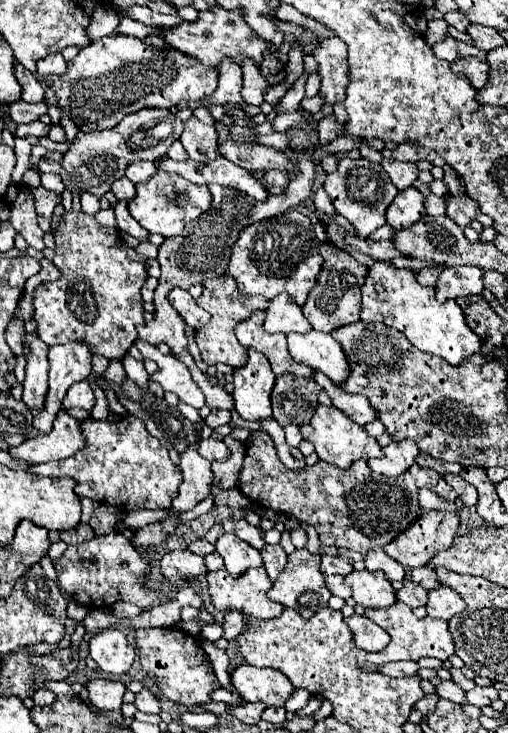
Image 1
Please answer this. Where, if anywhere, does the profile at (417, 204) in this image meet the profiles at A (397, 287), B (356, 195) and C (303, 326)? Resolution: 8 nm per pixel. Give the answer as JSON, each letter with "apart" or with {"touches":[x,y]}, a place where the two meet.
{"A":"apart","B":{"touches":[388,206]},"C":"apart"}

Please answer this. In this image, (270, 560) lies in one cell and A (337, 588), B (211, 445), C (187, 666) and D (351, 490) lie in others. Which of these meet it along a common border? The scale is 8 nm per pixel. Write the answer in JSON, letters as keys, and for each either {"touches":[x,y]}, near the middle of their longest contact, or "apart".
{"A":"apart","B":"apart","C":"apart","D":"apart"}

